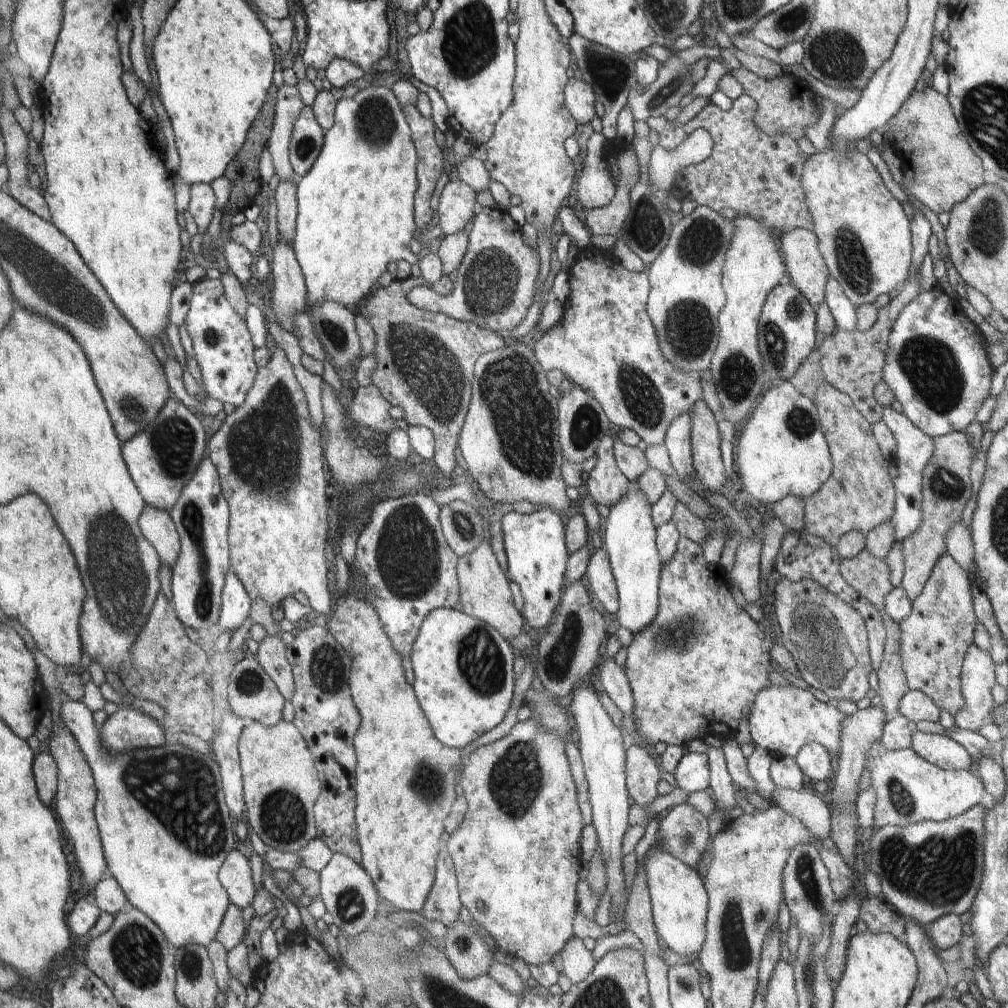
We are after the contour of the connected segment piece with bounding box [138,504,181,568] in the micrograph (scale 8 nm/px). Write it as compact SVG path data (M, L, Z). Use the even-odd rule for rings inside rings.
M145 504L138 519L138 526L144 538L156 549L162 566L171 568L181 546L177 528L168 511Z

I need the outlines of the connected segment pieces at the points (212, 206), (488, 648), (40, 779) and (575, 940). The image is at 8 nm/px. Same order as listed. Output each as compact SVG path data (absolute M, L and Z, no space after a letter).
M194 183L190 190L189 212L200 233L206 234L216 209L216 198L210 183Z
M440 607L431 610L424 617L411 652L415 674L412 686L433 733L444 746L464 749L467 744L474 742L484 732L492 730L504 720L510 708L516 679L513 671L516 653L495 628L465 612Z
M44 748L35 753L32 770L39 799L48 807L57 793L57 762Z
M572 936L560 953L564 965L562 974L570 978L572 985L582 982L596 966L592 951L586 949L582 939L576 936Z

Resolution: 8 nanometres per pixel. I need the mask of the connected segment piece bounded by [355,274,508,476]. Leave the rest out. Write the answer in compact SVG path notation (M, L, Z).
M442 275L442 278L438 282L434 284L428 284L424 277L408 277L407 279L397 279L395 278L389 286L382 287L378 286L372 294L368 296L368 298L362 300L360 302L360 306L355 310L357 314L362 315L367 321L368 324L373 328L373 331L376 335L376 346L375 346L375 355L377 361L376 371L373 374L373 382L372 384L378 387L378 390L384 395L384 398L391 404L391 406L400 407L404 409L405 412L405 420L411 425L418 425L421 427L428 427L428 430L433 432L435 436L435 455L432 460L435 465L438 467L438 470L444 474L444 476L452 476L451 472L456 468L456 447L458 444L458 437L460 436L465 416L467 415L470 403L471 403L471 382L473 381L473 372L475 369L475 362L482 356L483 354L494 352L504 348L506 343L508 342L508 338L504 334L495 333L494 331L480 328L476 326L474 323L469 323L466 321L459 321L455 318L450 318L449 316L443 315L442 313L433 313L430 311L423 311L419 308L416 308L408 299L407 292L418 285L426 285L428 288L431 288L433 291L437 293L443 294L447 297L453 289L453 277L448 275Z

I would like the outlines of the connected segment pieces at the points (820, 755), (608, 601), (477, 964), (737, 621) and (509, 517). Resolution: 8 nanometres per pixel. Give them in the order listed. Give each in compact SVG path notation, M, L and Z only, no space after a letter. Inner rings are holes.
M808 743L798 751L794 760L800 770L814 782L820 780L830 781L832 772L830 771L831 756L829 752L818 743Z
M605 548L597 549L590 557L587 566L587 575L594 596L606 611L617 614L619 609L619 596L610 559Z
M458 919L447 928L447 935L443 941L446 958L450 961L458 976L464 980L486 975L490 970L493 951L488 948L484 940L484 932L476 922L470 926Z
M681 536L677 544L676 552L669 558L665 565L661 565L659 584L659 607L656 618L651 625L643 628L643 631L633 634L631 644L627 649L627 663L625 673L633 694L632 720L635 732L639 735L642 743L655 745L664 742L668 745L686 746L692 739L703 740L704 737L720 737L727 739L738 732L738 724L744 714L750 716L756 695L767 689L770 685L768 674L773 671L770 649L776 643L771 642L771 638L765 630L756 622L744 609L744 603L736 603L728 584L728 573L723 571L718 565L712 566L703 557L703 548L693 540Z
M540 508L531 515L512 511L500 516L499 521L507 556L506 575L520 586L524 597L522 615L527 630L537 636L550 625L554 608L561 601L566 585L565 572L570 554L565 545L565 518L549 508Z

